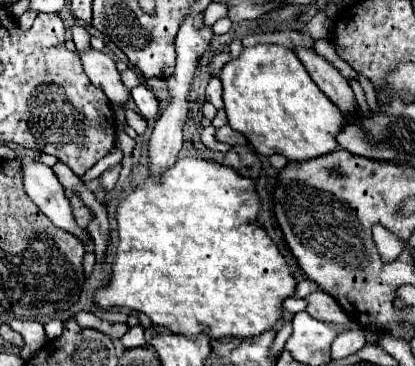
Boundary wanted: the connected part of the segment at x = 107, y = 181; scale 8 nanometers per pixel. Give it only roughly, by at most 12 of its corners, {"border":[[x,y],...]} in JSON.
{"border":[[120,163],[106,169],[100,175],[102,187],[112,191],[118,175]]}

